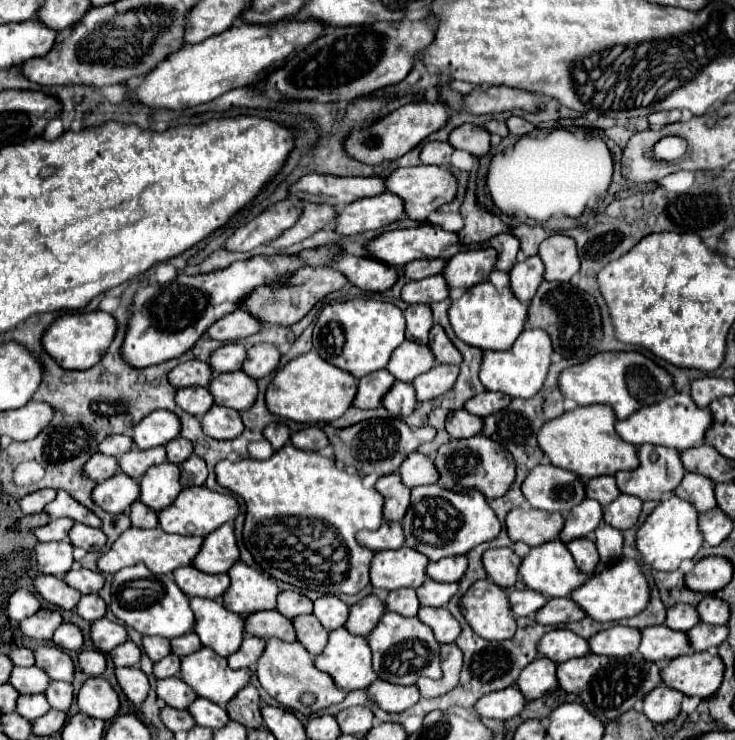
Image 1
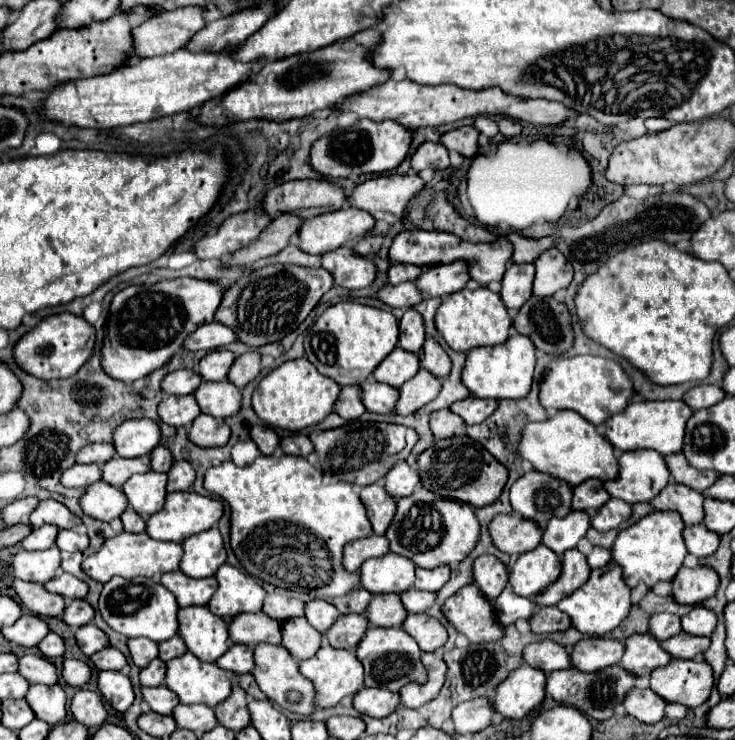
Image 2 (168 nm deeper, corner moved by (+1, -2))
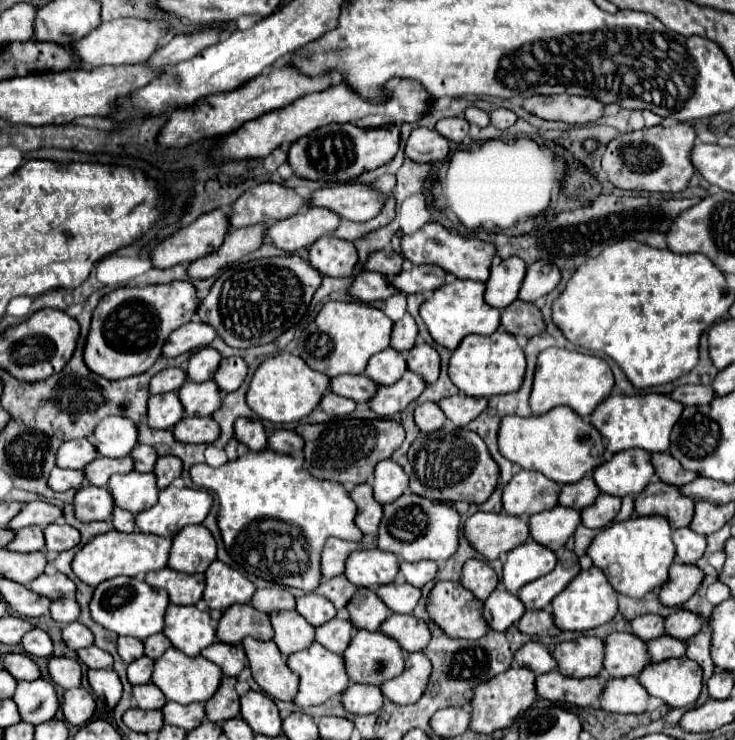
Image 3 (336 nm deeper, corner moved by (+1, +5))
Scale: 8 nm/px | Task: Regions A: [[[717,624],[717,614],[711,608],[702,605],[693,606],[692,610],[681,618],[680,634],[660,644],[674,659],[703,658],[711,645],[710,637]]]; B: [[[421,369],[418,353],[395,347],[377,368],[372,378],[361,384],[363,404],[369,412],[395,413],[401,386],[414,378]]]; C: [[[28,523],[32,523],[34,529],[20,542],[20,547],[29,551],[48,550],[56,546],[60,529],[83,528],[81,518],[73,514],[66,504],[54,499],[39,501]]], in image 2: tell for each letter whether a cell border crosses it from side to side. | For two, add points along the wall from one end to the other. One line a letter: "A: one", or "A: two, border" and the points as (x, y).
A: two, border (681, 631), (695, 635), (709, 637)
B: two, border (372, 378), (388, 383), (398, 389)
C: two, border (34, 528), (44, 523), (53, 523), (60, 528)

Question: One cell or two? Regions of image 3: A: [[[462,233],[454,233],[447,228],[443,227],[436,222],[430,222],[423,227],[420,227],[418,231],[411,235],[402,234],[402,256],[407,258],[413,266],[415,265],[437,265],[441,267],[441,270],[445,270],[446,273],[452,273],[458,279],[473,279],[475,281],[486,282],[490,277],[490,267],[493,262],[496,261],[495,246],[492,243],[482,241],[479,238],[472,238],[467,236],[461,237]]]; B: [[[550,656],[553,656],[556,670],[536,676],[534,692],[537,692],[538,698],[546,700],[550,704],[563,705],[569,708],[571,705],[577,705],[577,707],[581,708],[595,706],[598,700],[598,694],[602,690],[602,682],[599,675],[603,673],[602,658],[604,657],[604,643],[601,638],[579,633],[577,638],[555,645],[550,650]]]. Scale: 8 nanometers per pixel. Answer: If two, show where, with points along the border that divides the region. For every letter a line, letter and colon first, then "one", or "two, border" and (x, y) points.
A: one
B: two, border (556, 670), (564, 676), (577, 678), (598, 676)

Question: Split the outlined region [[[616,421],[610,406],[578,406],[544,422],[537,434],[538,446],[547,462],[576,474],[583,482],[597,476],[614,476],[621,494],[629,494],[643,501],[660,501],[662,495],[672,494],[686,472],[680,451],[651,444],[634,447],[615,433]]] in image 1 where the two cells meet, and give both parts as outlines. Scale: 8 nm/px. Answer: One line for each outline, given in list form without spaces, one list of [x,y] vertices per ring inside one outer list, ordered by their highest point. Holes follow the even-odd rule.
[[[578,406],[544,422],[537,434],[538,446],[547,462],[576,474],[583,482],[597,476],[613,476],[619,471],[633,470],[639,464],[637,447],[615,433],[616,421],[616,415],[610,406]]]
[[[645,444],[637,447],[636,456],[639,460],[638,467],[634,467],[633,470],[619,471],[613,475],[621,494],[629,494],[643,501],[660,501],[662,495],[672,494],[684,479],[686,469],[682,465],[680,451],[674,448]]]

